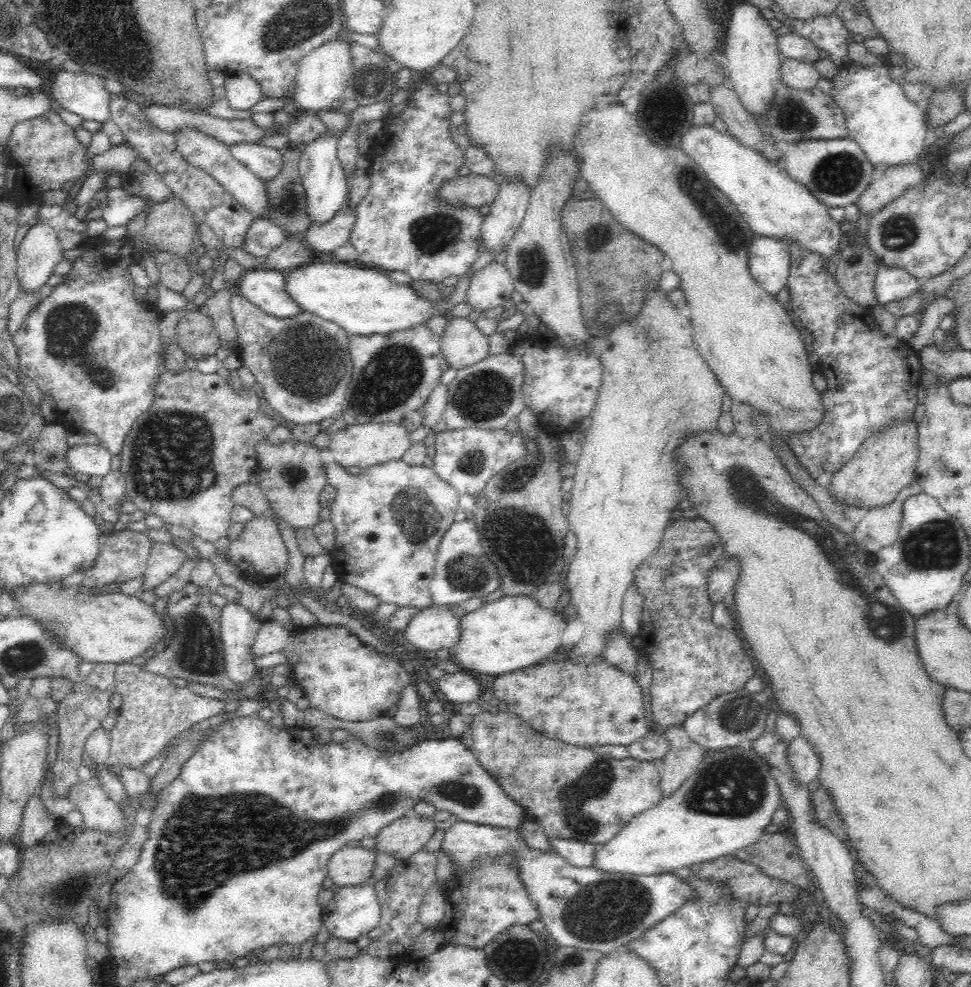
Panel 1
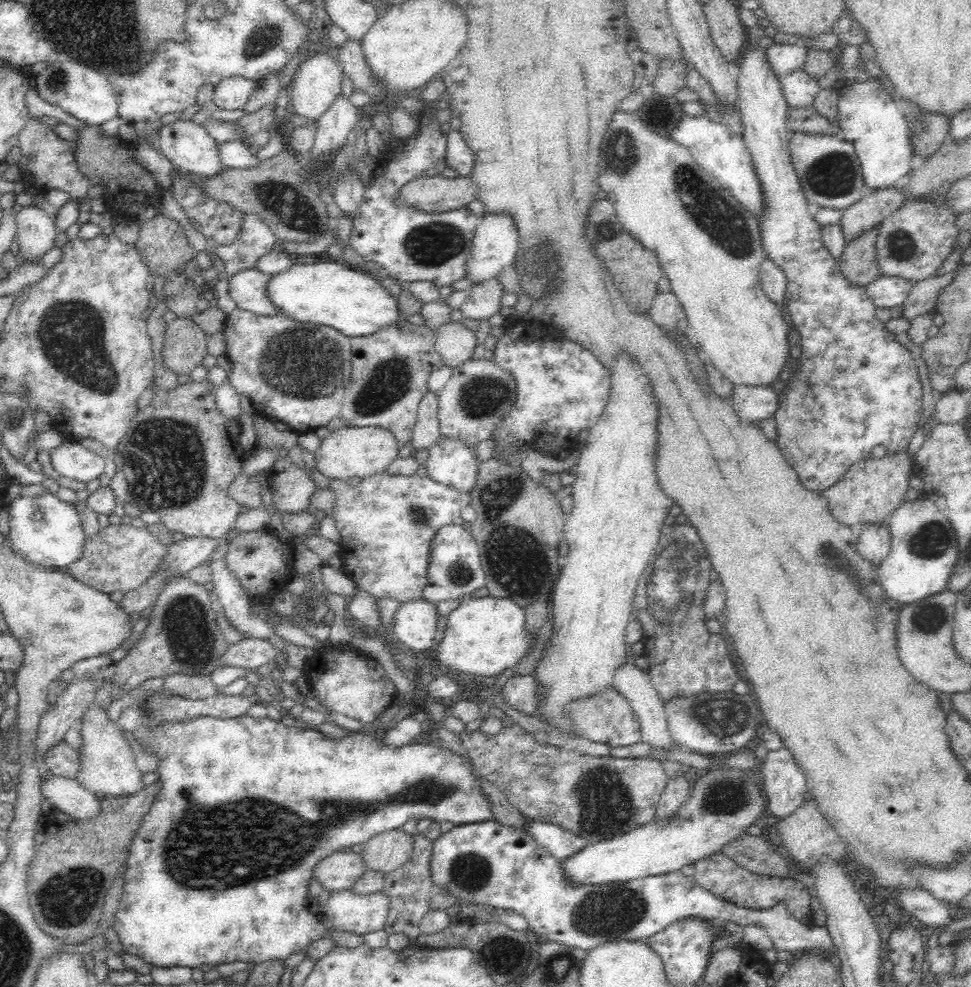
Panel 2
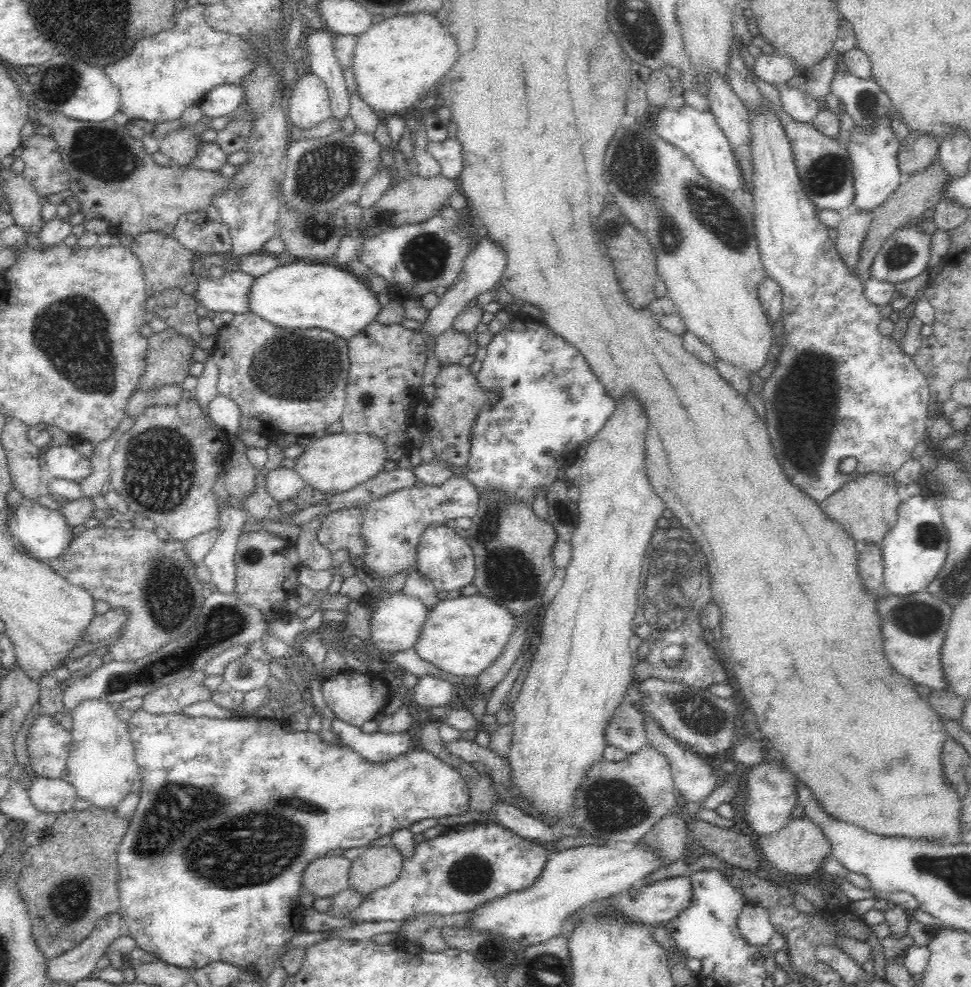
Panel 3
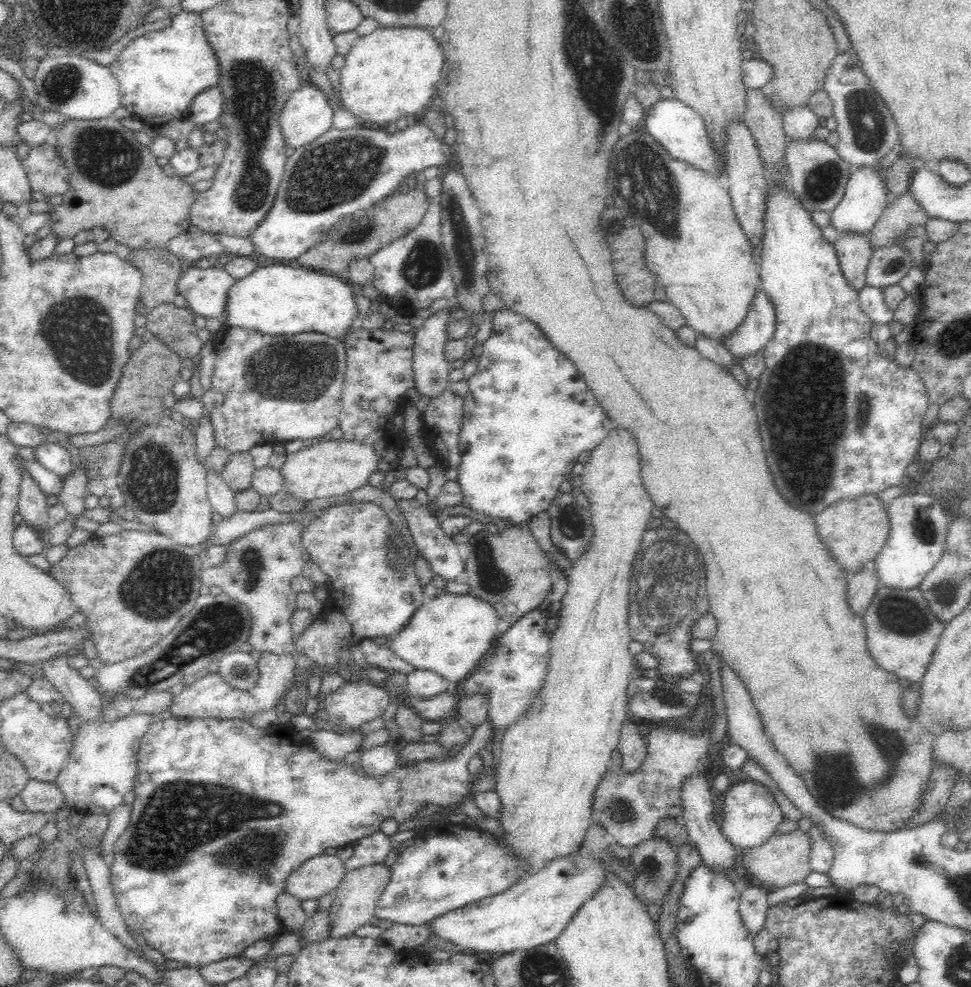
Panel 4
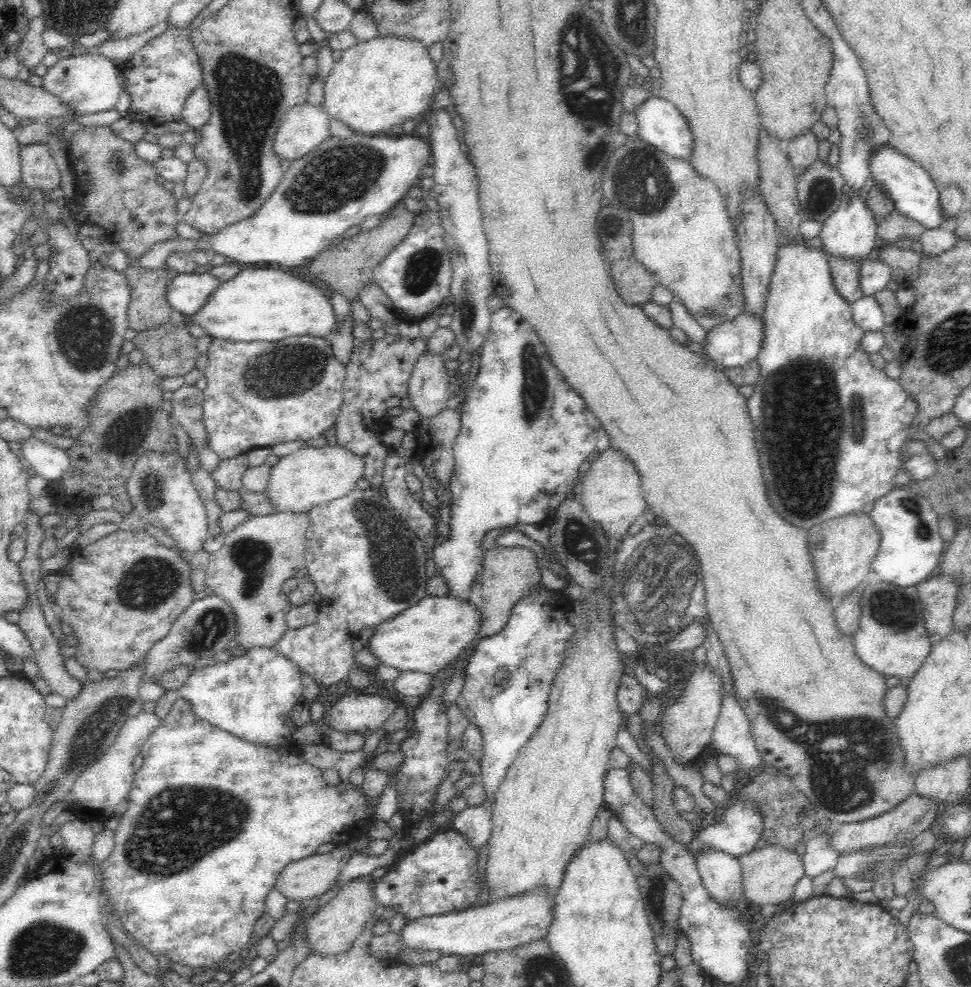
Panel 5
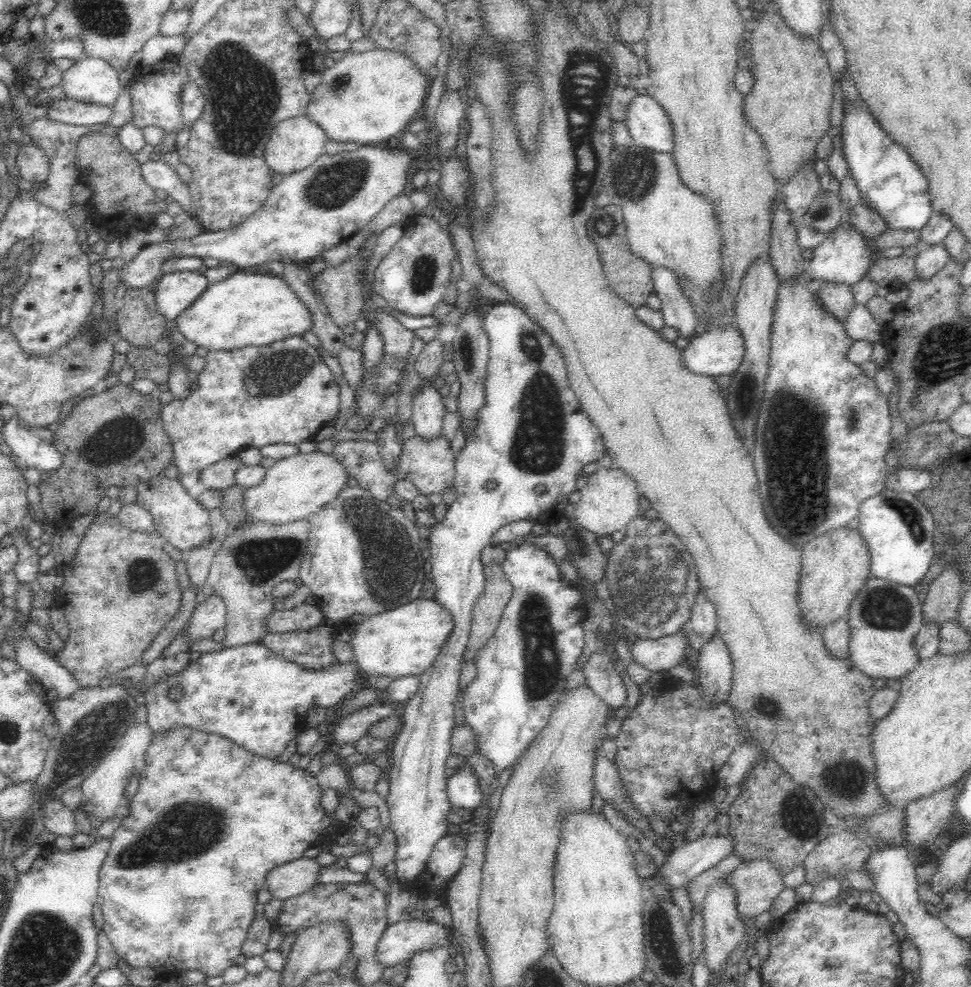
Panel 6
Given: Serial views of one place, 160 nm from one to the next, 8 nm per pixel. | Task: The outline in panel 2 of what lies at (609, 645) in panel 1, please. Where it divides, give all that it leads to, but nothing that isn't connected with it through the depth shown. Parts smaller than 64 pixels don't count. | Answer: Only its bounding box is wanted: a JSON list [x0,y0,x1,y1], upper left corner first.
[613,661,678,751]

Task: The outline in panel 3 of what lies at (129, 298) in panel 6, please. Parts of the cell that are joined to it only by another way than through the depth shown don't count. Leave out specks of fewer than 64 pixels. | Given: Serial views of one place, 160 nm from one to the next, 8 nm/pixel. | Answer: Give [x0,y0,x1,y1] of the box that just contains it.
[130,231,197,298]

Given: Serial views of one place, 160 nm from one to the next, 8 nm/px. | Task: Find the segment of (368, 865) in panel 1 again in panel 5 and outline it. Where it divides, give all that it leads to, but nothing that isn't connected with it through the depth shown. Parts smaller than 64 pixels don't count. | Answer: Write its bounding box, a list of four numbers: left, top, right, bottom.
[274,844,351,902]

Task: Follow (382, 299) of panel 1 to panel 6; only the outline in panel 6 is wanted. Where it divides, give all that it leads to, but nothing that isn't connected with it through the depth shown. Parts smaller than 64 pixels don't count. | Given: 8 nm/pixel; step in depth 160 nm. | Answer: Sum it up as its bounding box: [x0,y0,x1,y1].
[174,272,310,350]

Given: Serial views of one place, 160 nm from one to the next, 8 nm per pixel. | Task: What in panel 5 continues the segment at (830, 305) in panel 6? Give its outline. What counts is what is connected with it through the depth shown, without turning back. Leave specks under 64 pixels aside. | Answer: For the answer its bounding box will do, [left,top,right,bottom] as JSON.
[829,258,862,304]

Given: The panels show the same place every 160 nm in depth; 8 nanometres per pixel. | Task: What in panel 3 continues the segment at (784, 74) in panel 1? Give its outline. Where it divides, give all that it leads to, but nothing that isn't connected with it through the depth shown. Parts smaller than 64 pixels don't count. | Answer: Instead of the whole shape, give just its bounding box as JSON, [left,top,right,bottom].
[778,84,823,124]

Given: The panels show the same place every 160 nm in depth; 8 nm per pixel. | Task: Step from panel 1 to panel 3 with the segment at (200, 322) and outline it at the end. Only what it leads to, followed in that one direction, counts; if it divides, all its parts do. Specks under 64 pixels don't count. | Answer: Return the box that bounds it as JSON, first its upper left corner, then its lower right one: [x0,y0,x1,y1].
[132,327,196,392]

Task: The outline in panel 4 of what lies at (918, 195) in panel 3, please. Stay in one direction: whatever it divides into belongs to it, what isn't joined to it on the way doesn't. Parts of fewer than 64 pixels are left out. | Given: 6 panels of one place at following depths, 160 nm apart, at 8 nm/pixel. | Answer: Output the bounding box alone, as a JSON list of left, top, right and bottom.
[869,192,928,247]

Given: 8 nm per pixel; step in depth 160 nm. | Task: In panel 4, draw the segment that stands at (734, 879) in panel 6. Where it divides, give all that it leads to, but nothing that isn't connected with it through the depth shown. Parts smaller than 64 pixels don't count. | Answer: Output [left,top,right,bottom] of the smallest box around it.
[739,829,811,891]

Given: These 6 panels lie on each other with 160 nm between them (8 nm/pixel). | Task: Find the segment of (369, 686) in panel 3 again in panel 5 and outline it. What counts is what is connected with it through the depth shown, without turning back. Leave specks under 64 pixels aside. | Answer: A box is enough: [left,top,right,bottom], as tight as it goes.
[328,693,401,736]

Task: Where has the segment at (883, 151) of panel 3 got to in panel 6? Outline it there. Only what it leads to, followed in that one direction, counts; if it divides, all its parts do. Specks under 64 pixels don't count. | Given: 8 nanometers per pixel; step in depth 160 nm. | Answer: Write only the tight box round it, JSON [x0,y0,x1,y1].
[805,223,874,285]

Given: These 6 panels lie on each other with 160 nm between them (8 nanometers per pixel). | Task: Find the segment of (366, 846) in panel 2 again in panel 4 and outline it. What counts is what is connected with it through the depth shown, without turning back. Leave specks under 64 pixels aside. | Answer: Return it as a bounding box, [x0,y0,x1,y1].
[328,864,390,939]

